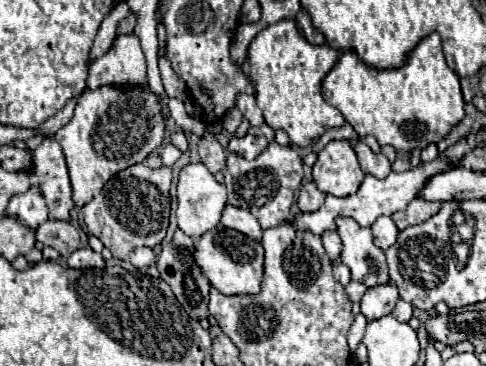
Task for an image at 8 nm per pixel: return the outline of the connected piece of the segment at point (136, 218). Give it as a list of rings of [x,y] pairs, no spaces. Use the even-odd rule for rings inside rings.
[[[146,162],[134,164],[114,174],[106,182],[102,192],[82,208],[88,232],[98,236],[102,244],[110,248],[112,256],[120,260],[128,260],[130,250],[138,246],[154,248],[164,240],[168,230],[170,184],[172,184],[172,168],[168,166],[150,168]]]

